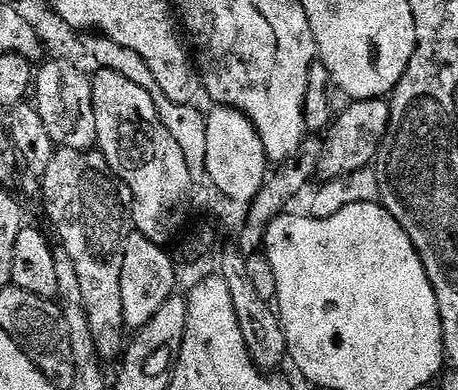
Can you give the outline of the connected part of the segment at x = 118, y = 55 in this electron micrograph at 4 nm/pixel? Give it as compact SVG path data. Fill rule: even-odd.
M97 32L91 33L87 38L90 39L86 42L86 54L95 62L95 67L120 72L120 76L132 80L132 84L140 84L140 88L144 88L144 92L148 92L148 96L152 96L152 104L156 104L156 112L160 116L164 128L168 128L168 132L172 132L172 140L176 140L180 152L184 152L184 160L188 160L191 183L205 183L207 181L206 157L208 156L206 114L198 111L197 105L176 104L176 100L168 100L168 96L162 91L160 84L156 84L156 76L152 76L148 64L144 64L144 60L140 60L140 56L136 56L136 52L132 52L132 48L124 48L124 44L116 44L116 40L103 38Z

